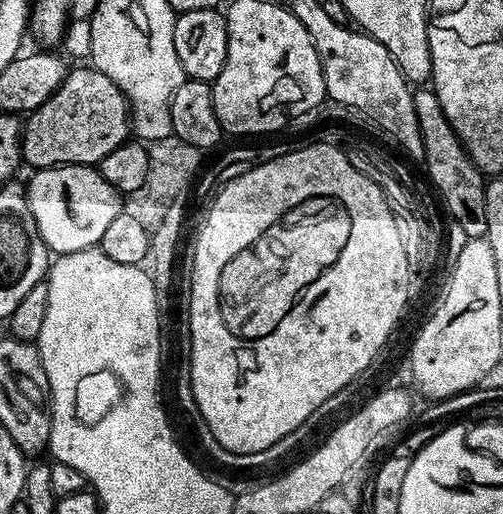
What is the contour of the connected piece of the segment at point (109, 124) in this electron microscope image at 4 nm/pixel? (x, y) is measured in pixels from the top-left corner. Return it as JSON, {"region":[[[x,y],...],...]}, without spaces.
{"region":[[[71,68],[62,81],[62,86],[25,118],[22,131],[22,160],[27,166],[34,165],[35,170],[53,169],[59,165],[97,166],[98,162],[104,159],[104,155],[108,155],[108,151],[116,151],[116,147],[126,144],[131,136],[130,107],[126,104],[126,96],[120,91],[120,87],[98,69],[85,68]]]}

